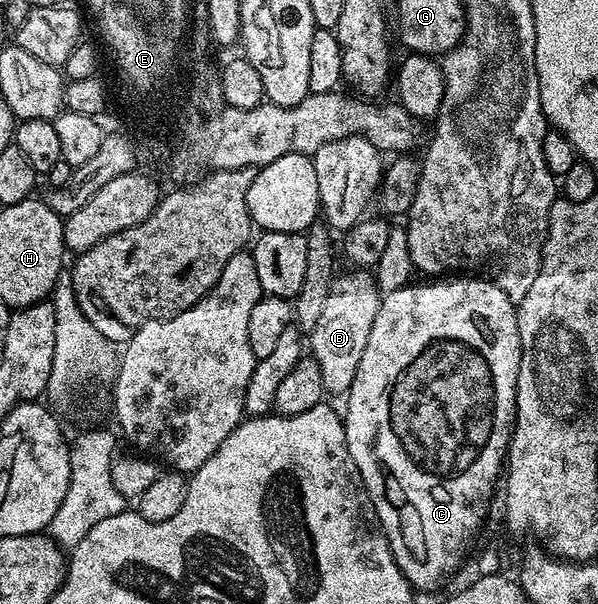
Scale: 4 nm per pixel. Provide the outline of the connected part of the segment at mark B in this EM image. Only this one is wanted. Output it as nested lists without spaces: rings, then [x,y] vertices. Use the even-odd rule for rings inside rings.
[[[350,269],[347,275],[339,274],[333,280],[332,290],[324,310],[320,313],[320,321],[316,321],[314,330],[308,335],[308,351],[320,367],[323,377],[323,389],[331,395],[345,396],[356,377],[356,369],[360,369],[360,357],[364,357],[364,345],[368,345],[368,333],[372,333],[372,321],[376,321],[376,313],[380,302],[380,291],[374,288],[374,279],[366,269]]]

